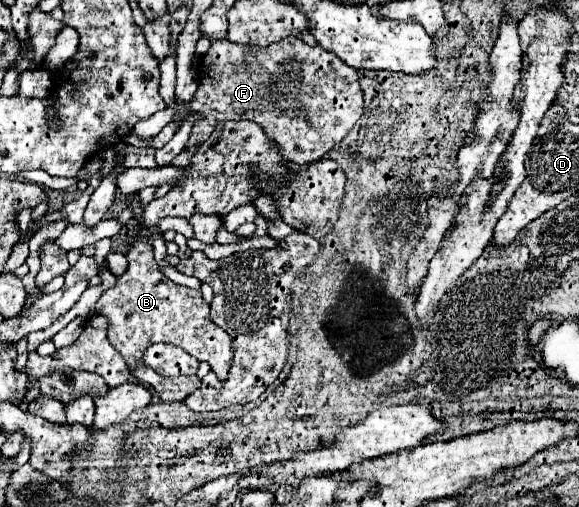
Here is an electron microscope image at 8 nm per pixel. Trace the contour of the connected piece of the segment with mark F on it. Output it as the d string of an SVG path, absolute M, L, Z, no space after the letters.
M295 36L251 52L227 38L215 40L201 58L197 80L199 88L189 108L191 112L201 112L201 118L193 124L185 150L203 144L213 130L213 122L241 118L261 124L269 140L281 148L285 160L303 166L321 160L363 114L357 70L343 64L333 52L321 46L307 46Z

